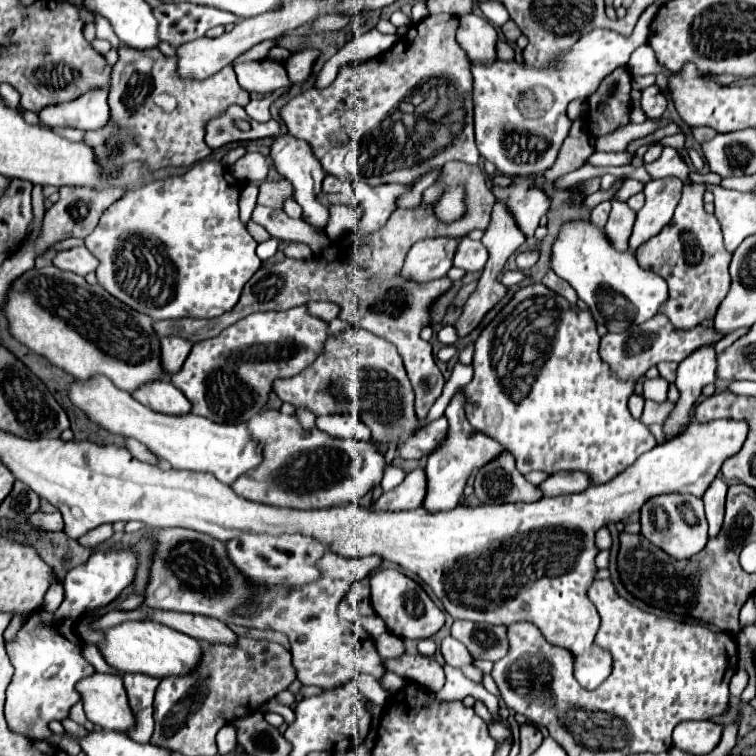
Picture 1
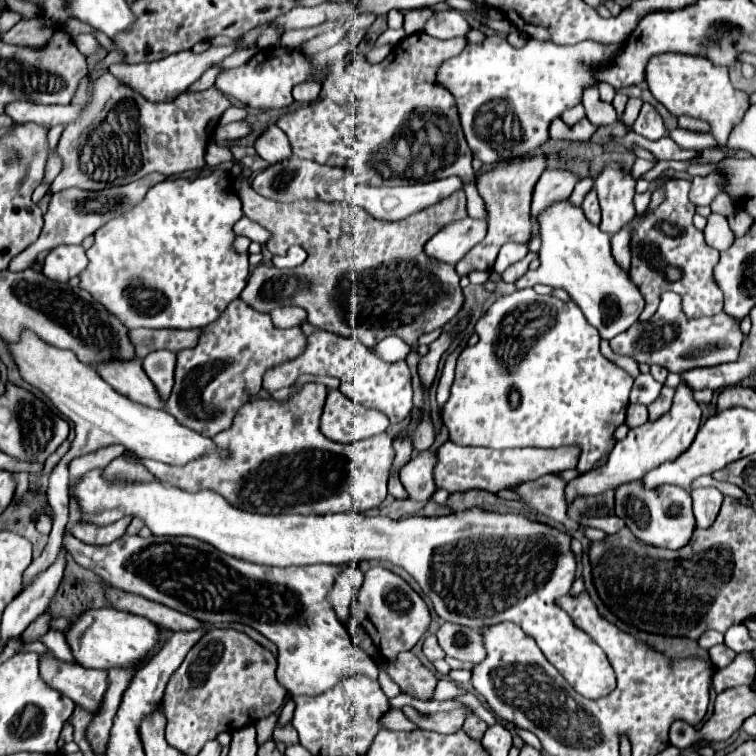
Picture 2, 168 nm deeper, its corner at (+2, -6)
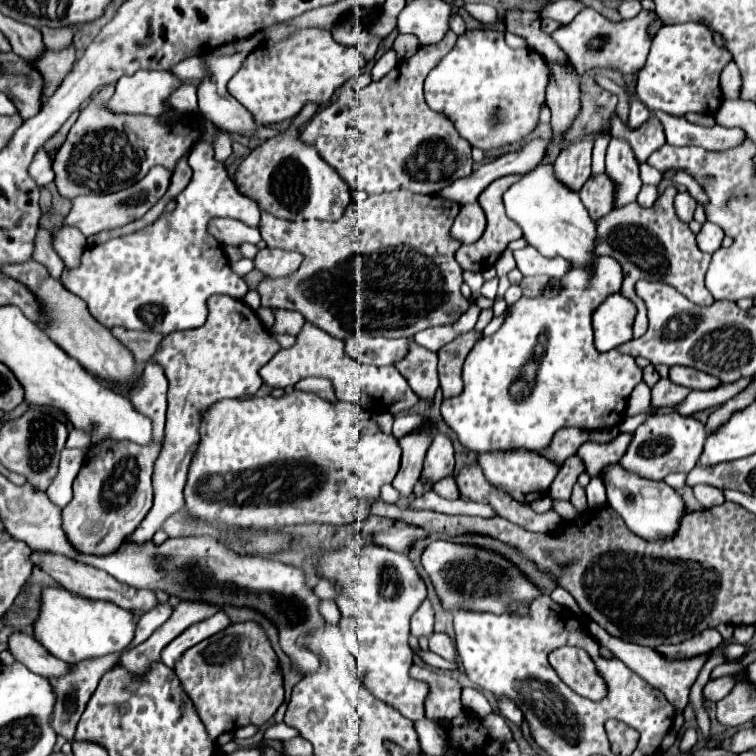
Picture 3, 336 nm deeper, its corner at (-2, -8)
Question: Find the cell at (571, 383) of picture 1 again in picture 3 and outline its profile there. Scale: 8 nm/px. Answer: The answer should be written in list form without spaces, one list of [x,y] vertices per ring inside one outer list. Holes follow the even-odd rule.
[[[600,257],[594,267],[594,275],[584,273],[584,269],[572,269],[562,279],[562,291],[556,297],[520,297],[514,305],[508,307],[508,315],[502,327],[490,335],[482,337],[472,351],[468,353],[462,369],[464,391],[458,397],[442,401],[442,417],[448,427],[456,433],[462,447],[484,453],[484,451],[508,451],[508,449],[546,449],[552,443],[556,431],[564,427],[576,427],[584,431],[614,429],[626,417],[624,409],[632,389],[642,381],[642,369],[634,363],[632,355],[622,355],[616,351],[600,353],[594,345],[592,331],[592,311],[606,295],[620,291],[624,273],[620,263],[614,257]],[[536,345],[542,345],[544,351],[536,357]],[[536,363],[536,377],[532,383],[522,379],[522,367]]]

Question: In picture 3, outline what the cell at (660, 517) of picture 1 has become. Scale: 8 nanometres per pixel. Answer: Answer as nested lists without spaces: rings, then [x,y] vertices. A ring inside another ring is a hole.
[[[618,463],[604,467],[602,475],[610,507],[624,519],[632,533],[648,541],[666,541],[668,537],[672,537],[672,533],[676,533],[682,517],[686,515],[686,503],[670,485],[666,485],[664,481],[644,479],[622,469]]]

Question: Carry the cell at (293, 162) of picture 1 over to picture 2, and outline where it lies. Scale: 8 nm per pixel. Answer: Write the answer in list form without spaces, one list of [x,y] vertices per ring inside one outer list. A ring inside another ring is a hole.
[[[276,125],[266,127],[266,131],[254,141],[254,147],[256,147],[256,153],[268,163],[276,163],[280,159],[292,157],[288,137]]]

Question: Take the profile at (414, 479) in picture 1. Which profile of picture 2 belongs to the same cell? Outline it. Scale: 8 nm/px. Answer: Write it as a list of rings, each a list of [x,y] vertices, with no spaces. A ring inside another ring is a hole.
[[[422,451],[400,471],[400,481],[412,501],[428,501],[436,491],[432,477],[436,463],[436,451]]]

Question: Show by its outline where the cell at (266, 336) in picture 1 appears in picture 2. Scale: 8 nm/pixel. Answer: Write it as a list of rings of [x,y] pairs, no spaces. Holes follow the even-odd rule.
[[[234,299],[222,311],[220,319],[200,329],[202,335],[194,349],[176,353],[174,389],[164,405],[180,425],[198,431],[204,437],[228,429],[236,411],[250,401],[262,387],[262,375],[268,367],[276,367],[306,347],[306,337],[300,327],[278,329],[272,325],[270,315],[252,311],[242,299]]]

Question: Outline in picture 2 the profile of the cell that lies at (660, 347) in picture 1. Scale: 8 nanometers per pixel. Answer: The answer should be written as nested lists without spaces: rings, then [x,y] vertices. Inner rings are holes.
[[[664,291],[660,295],[658,311],[646,323],[634,323],[628,331],[616,335],[610,341],[612,351],[634,355],[638,363],[660,365],[672,373],[684,373],[694,367],[712,367],[720,363],[732,363],[738,359],[744,335],[740,321],[726,315],[724,311],[714,317],[688,319],[682,311],[682,299],[674,291]]]

